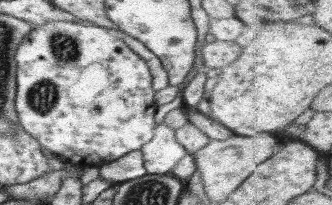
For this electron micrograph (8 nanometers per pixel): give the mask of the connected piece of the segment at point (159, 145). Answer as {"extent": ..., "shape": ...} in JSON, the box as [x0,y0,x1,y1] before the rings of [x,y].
{"extent":[141,122,187,175],"shape":[[[165,122],[156,125],[152,140],[141,148],[146,173],[170,175],[172,169],[187,155],[187,150],[176,140],[176,129]]]}

